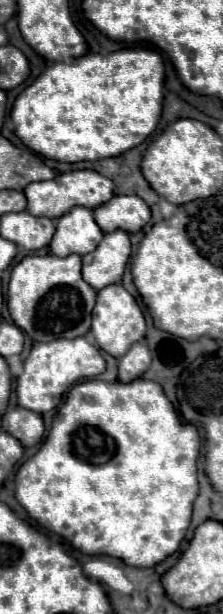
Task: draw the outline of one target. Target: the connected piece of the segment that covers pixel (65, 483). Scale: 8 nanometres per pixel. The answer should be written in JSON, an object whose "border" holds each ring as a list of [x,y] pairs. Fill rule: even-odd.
{"border":[[[100,379],[82,381],[70,389],[66,403],[58,409],[54,423],[52,423],[52,429],[50,429],[46,441],[42,443],[42,447],[38,449],[38,453],[34,457],[30,457],[28,461],[24,461],[22,467],[18,469],[18,473],[16,473],[16,499],[28,511],[28,515],[32,519],[36,519],[44,529],[58,533],[60,537],[70,541],[78,551],[82,551],[86,555],[110,555],[110,557],[122,559],[126,565],[154,567],[180,547],[184,533],[190,525],[192,503],[198,495],[198,479],[196,479],[198,453],[200,453],[198,429],[192,423],[184,423],[178,417],[178,412],[174,409],[174,405],[168,401],[162,385],[158,385],[156,381],[148,381],[148,379],[136,379],[130,383],[120,383],[120,381],[106,383]]]}

